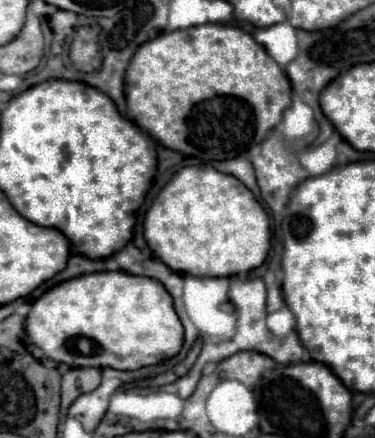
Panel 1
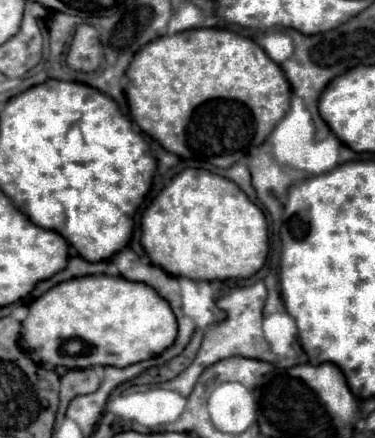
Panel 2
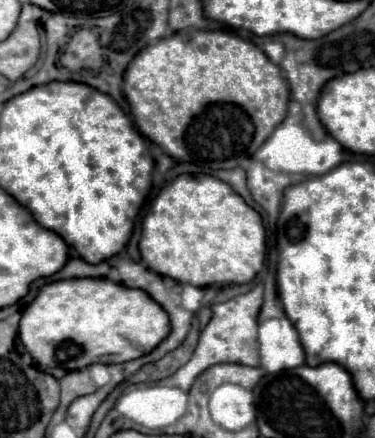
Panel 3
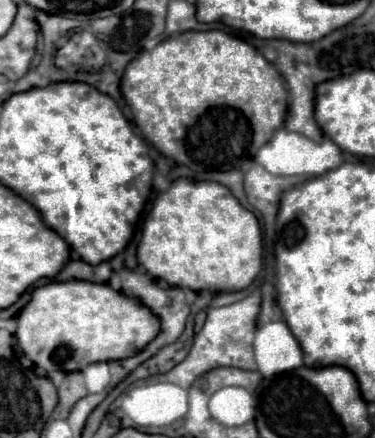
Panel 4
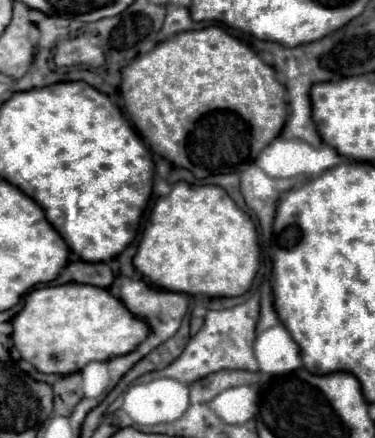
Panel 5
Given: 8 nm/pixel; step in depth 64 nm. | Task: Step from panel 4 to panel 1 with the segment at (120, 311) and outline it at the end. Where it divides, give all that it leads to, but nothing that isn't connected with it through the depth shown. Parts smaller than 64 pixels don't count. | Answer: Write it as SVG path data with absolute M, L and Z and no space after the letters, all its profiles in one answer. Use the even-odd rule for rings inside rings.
M126 272L82 274L54 286L32 304L24 328L30 342L36 344L46 358L68 364L72 368L98 366L116 370L136 370L148 364L158 364L160 360L178 354L184 338L184 328L174 312L172 298L164 290L164 286L152 278L132 276Z

